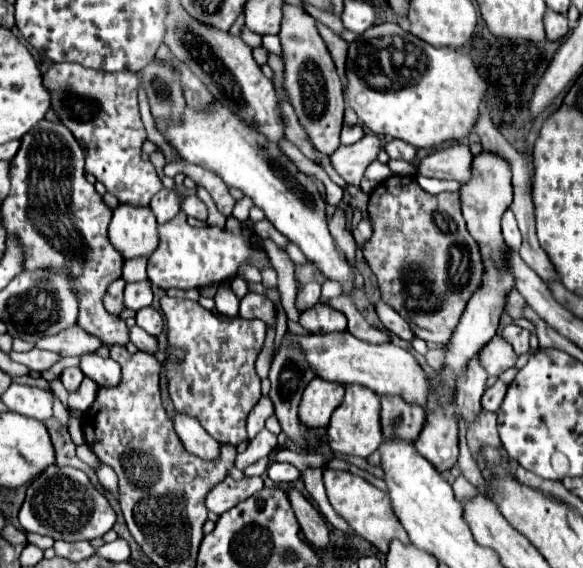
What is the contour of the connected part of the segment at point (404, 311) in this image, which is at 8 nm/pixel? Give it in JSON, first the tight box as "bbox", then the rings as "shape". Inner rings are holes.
{"bbox":[362,175,484,347],"shape":[[[392,175],[370,193],[368,213],[374,223],[374,233],[362,245],[364,259],[378,277],[382,301],[394,307],[414,329],[424,331],[424,335],[432,337],[432,343],[438,347],[444,347],[448,343],[460,315],[466,309],[468,299],[476,289],[480,289],[484,277],[480,247],[466,229],[458,201],[458,193],[430,195],[420,189],[414,177]]]}

